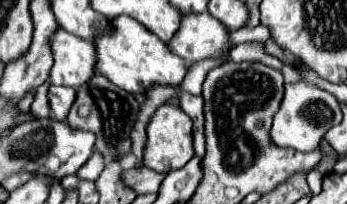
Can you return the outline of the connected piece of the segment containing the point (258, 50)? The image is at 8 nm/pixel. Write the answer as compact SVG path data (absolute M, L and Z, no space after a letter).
M241 43L241 45L231 49L229 59L235 61L235 63L241 63L241 61L261 61L261 63L265 63L265 65L277 69L277 71L283 69L283 63L277 57L267 55L261 43L259 45L257 43Z

